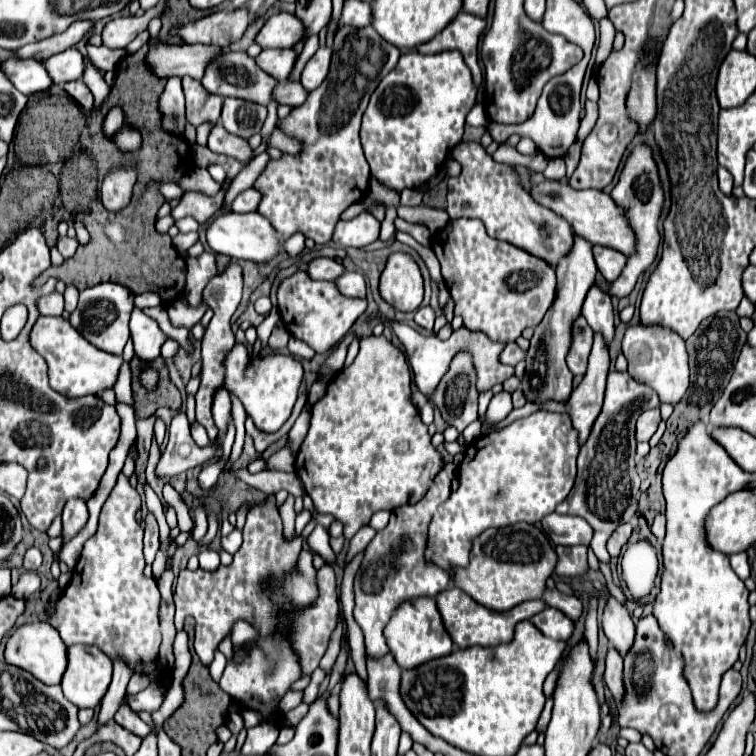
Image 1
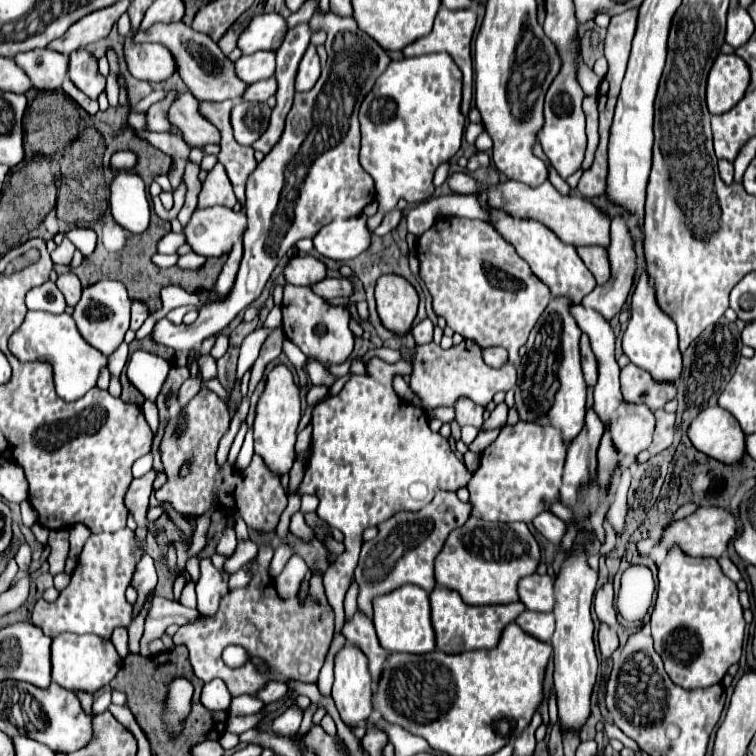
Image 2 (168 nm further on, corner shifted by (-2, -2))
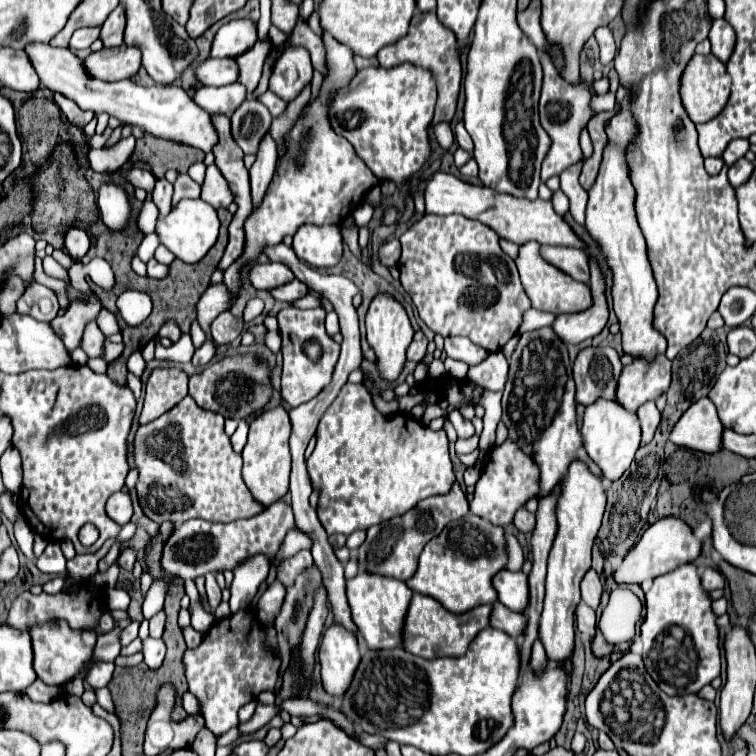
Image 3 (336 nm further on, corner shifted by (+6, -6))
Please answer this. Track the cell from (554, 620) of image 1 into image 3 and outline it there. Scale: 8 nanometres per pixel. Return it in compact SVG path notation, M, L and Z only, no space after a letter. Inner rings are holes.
M493 602L489 624L491 624L491 628L503 630L505 634L509 634L515 640L519 640L523 628L525 628L525 616L519 614L519 612L513 612L509 608L505 608L501 602Z

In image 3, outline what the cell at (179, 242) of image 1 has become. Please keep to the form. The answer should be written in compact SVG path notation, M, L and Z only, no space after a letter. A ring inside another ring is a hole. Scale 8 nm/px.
M151 232L151 234L143 236L143 240L141 240L139 248L137 248L137 256L139 256L143 262L151 260L151 258L153 258L153 252L155 252L157 246L159 246L159 240L157 240L157 236Z

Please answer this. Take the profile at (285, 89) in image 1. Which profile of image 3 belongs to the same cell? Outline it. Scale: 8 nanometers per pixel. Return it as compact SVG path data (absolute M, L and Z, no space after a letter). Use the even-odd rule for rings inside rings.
M227 84L227 86L197 86L193 100L209 114L231 114L237 106L241 106L247 98L245 86Z

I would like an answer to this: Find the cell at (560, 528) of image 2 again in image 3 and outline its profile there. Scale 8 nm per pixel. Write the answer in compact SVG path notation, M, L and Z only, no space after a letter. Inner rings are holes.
M519 508L515 512L515 518L513 518L513 524L519 532L531 532L535 528L535 514L527 512L525 508Z

